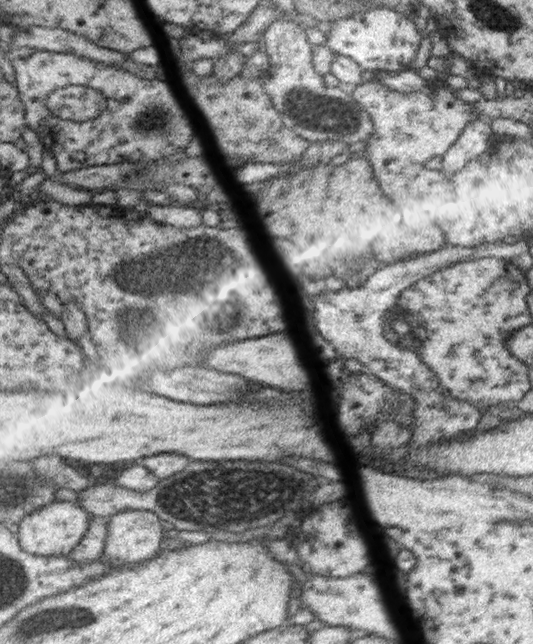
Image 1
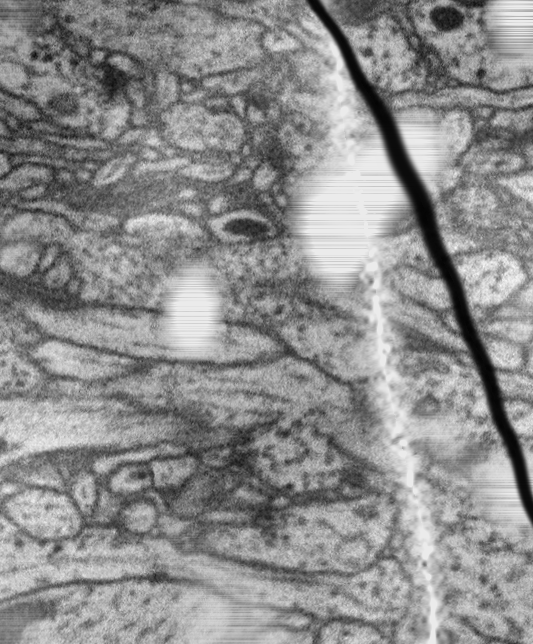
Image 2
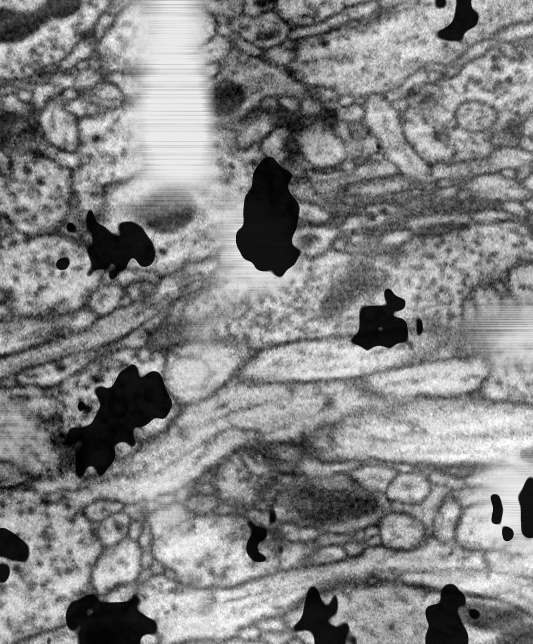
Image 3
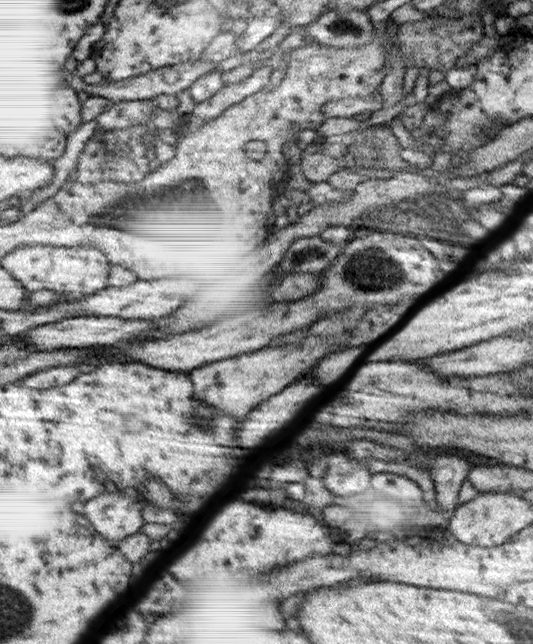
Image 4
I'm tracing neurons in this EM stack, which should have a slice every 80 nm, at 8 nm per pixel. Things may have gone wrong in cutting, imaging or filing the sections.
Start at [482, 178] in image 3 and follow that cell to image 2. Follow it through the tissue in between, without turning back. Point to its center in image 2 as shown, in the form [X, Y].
[22, 176]

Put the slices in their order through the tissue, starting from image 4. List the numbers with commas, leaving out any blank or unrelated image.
4, 2, 3, 1

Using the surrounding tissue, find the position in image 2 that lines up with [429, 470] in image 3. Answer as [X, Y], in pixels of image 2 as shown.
[109, 457]

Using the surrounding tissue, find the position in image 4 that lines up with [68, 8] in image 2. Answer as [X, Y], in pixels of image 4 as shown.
[477, 27]

